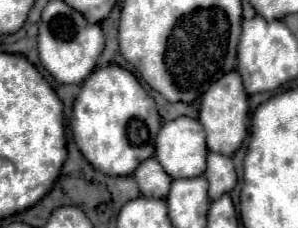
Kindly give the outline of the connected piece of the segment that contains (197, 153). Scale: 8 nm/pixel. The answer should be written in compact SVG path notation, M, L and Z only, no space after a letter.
M191 117L165 123L155 141L155 157L171 179L203 175L207 145L201 123Z

